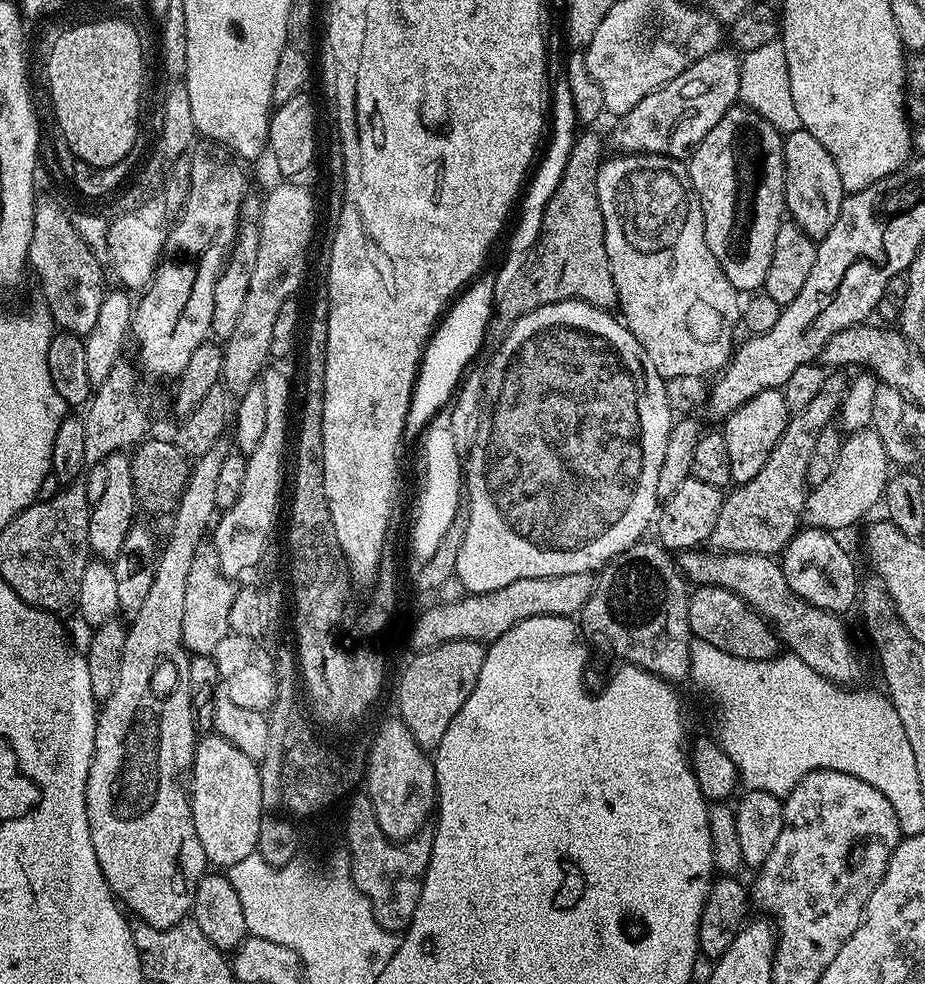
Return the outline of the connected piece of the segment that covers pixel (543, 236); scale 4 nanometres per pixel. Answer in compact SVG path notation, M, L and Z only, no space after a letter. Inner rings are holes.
M584 130L572 142L570 158L566 158L566 170L562 170L562 178L558 182L558 190L546 202L546 210L542 214L540 237L525 256L518 262L512 262L509 268L497 271L494 286L492 317L489 318L488 329L485 330L484 343L489 349L499 348L506 334L522 318L522 314L530 314L538 306L546 306L563 300L585 300L596 308L612 310L617 307L616 287L610 274L610 262L606 258L606 242L604 241L604 219L602 206L598 202L598 174L605 159L604 144L596 130Z

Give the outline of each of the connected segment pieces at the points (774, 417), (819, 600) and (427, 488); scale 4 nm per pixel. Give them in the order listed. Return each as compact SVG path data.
M778 388L762 390L762 394L754 394L738 410L734 410L723 421L722 431L726 438L726 450L730 454L730 474L732 475L732 484L745 484L750 482L766 466L766 458L778 446L778 438L786 430L789 418L786 398L783 391Z
M801 527L783 550L782 567L794 594L822 610L844 614L857 603L858 580L856 584L856 568L847 550L832 536L827 528Z
M439 414L433 417L426 425L420 438L420 445L424 452L426 468L424 470L424 484L418 498L418 508L412 524L410 534L410 548L408 550L409 566L411 571L420 571L422 566L431 559L431 555L438 550L442 537L450 528L462 504L463 465L462 458L456 452L452 433L452 422L448 414Z

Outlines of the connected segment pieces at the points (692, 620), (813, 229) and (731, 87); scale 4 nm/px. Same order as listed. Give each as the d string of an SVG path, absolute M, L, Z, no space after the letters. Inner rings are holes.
M713 584L697 587L688 601L688 627L693 635L711 646L738 658L768 660L781 651L782 645L772 631L772 625L761 618L746 602L725 588Z
M809 132L787 133L784 136L784 206L790 219L818 242L838 222L838 210L842 210L845 195L838 166L834 166L834 158L826 146Z
M732 46L715 48L701 60L678 74L666 86L646 94L634 110L619 117L616 129L612 132L612 144L620 154L658 154L672 156L676 160L691 157L702 138L722 122L722 118L741 99L740 61L741 53ZM728 47L728 48L727 48Z

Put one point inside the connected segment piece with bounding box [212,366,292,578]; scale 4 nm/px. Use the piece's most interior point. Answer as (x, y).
(241, 537)

